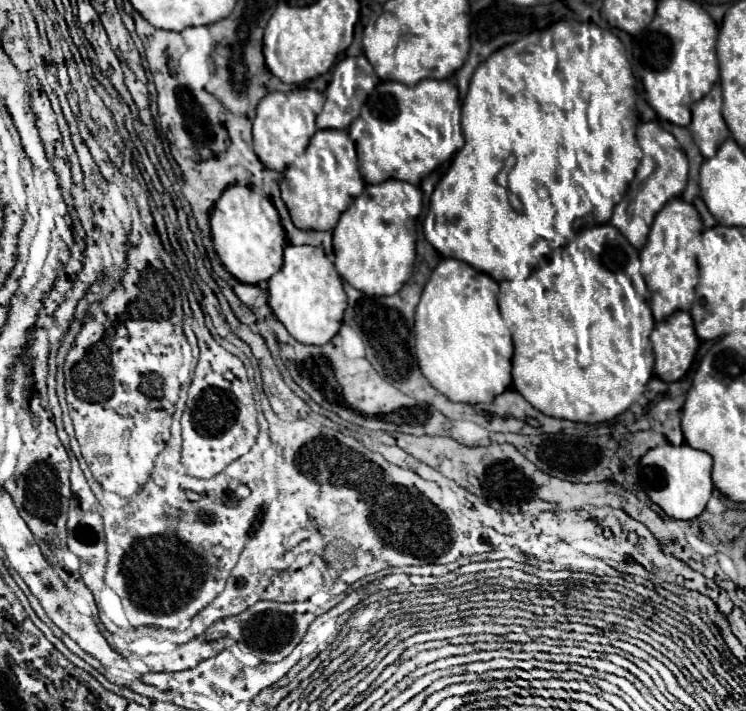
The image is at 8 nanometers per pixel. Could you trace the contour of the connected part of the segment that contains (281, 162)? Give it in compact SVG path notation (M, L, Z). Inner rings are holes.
M295 88L291 92L271 92L259 106L253 122L253 150L257 158L271 170L283 172L307 148L311 136L317 132L315 116L321 112L325 96L311 88Z

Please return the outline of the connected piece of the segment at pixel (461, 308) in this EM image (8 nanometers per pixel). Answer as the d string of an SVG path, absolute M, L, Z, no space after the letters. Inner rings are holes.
M443 258L433 270L415 312L415 350L425 378L449 400L491 402L511 386L513 340L497 306L497 282L467 262Z

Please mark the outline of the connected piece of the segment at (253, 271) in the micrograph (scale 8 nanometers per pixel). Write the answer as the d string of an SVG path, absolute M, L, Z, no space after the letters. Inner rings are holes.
M233 184L223 192L219 204L215 202L211 212L211 238L219 260L239 282L265 282L283 264L283 248L287 244L287 236L279 214L269 197L261 196L247 186Z

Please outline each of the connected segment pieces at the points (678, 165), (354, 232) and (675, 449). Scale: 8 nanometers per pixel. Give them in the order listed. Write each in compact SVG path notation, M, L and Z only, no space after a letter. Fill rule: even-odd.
M643 122L637 126L637 146L641 148L641 160L635 172L635 180L629 184L629 190L625 198L615 206L611 224L637 248L641 250L645 246L651 222L655 214L663 208L663 204L669 198L681 196L685 184L687 184L687 172L689 172L689 162L685 152L681 150L679 142L675 140L673 134L665 132L659 124L655 122Z
M387 180L381 184L365 186L363 194L355 198L353 204L343 212L339 224L333 230L333 260L343 280L367 296L391 296L401 290L413 272L416 259L415 222L422 210L422 198L421 188L401 180Z
M687 444L657 446L639 460L639 482L647 496L657 506L661 506L667 516L677 520L693 520L705 510L707 500L711 498L713 492L711 456Z

